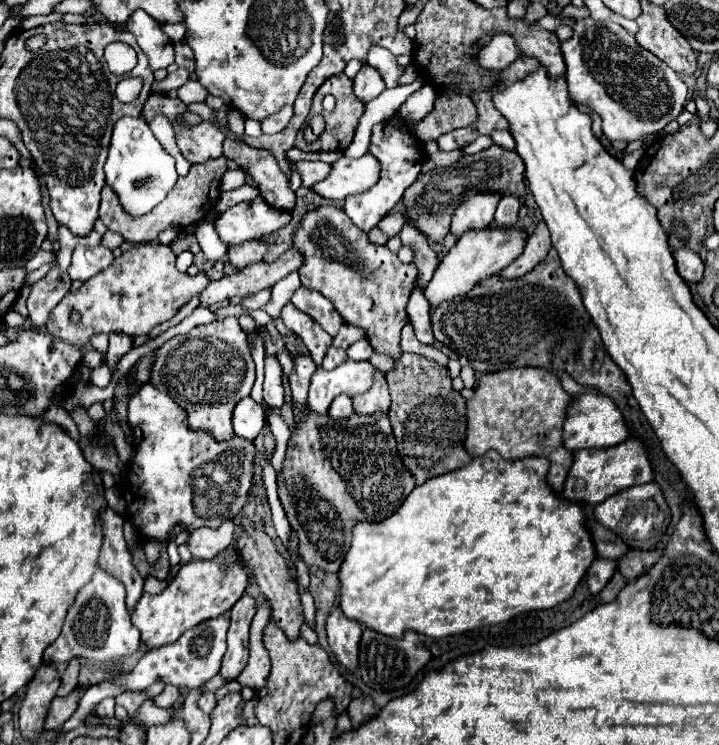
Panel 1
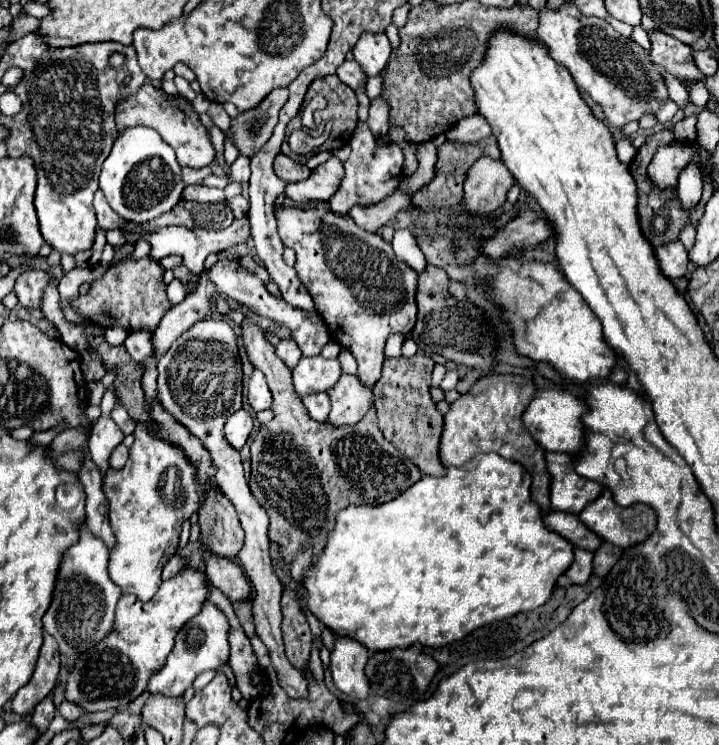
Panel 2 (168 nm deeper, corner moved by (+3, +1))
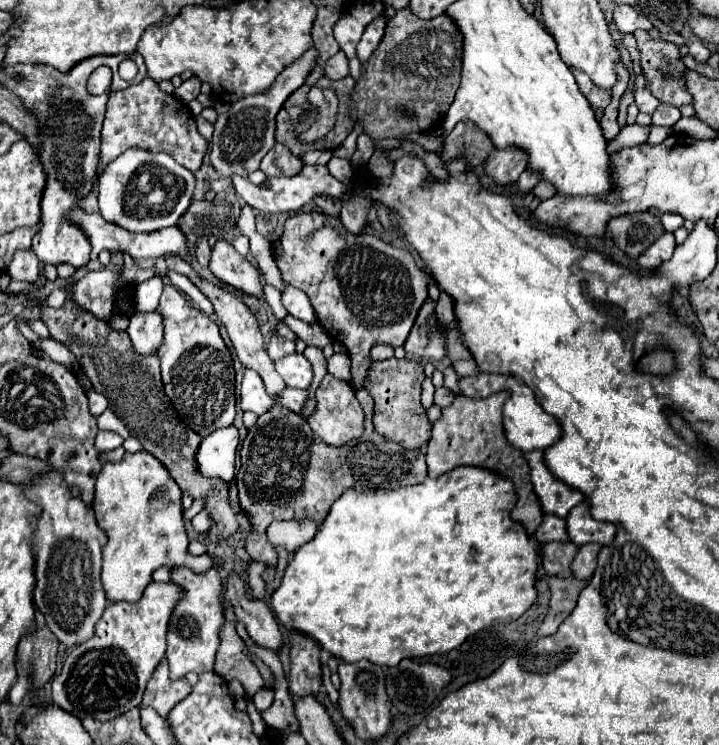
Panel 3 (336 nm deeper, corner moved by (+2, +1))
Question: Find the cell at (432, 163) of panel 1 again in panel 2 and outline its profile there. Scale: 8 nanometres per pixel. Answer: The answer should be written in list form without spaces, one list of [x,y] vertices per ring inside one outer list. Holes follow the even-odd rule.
[[[396,190],[394,194],[386,196],[378,204],[372,204],[372,206],[354,206],[348,214],[352,216],[352,220],[360,228],[370,230],[370,232],[378,232],[378,228],[382,228],[390,218],[394,218],[396,212],[400,212],[408,204],[410,204],[410,196],[406,196],[404,192]]]

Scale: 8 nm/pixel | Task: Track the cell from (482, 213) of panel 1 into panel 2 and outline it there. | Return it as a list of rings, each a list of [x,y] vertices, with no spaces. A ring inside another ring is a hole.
[[[488,156],[478,158],[464,180],[464,206],[470,212],[494,212],[506,200],[514,176],[502,164]]]

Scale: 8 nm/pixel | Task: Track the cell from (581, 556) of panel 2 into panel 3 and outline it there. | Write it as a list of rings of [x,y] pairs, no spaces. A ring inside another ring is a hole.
[[[549,542],[543,546],[543,570],[549,576],[569,576],[571,562],[577,554],[577,544],[573,542]]]

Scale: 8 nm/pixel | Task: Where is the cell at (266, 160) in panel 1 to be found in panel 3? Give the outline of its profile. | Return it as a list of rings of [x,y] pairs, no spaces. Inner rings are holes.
[[[323,212],[293,214],[285,222],[279,242],[285,250],[283,258],[277,260],[283,280],[287,284],[303,290],[309,296],[311,306],[313,306],[323,330],[335,342],[341,342],[345,346],[345,350],[349,352],[349,356],[353,360],[351,386],[355,390],[361,390],[365,384],[365,378],[369,376],[369,368],[371,368],[371,356],[369,356],[371,348],[375,344],[389,344],[393,348],[405,344],[405,340],[411,332],[411,326],[415,322],[415,316],[427,298],[427,274],[421,268],[417,268],[409,250],[387,244],[377,236],[349,234],[339,218],[327,216]]]

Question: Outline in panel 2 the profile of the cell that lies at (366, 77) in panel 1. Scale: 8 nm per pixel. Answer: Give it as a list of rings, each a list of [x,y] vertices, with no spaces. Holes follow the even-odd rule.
[[[348,60],[338,66],[336,76],[338,76],[344,84],[348,84],[352,90],[356,90],[358,86],[362,86],[364,80],[366,80],[366,76],[364,76],[364,72],[360,72],[358,64],[356,64],[356,62],[348,62]]]

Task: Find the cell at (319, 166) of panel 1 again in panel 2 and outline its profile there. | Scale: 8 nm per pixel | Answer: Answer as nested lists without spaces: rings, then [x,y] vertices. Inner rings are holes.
[[[280,154],[274,160],[274,174],[280,174],[280,180],[284,180],[284,182],[298,182],[298,180],[306,180],[310,176],[310,168],[306,164],[298,164],[298,162],[290,160],[288,156]]]

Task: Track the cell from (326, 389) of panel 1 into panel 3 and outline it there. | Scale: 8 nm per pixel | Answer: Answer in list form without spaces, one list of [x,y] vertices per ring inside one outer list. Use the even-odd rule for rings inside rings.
[[[291,354],[283,360],[277,360],[275,368],[283,376],[283,380],[289,388],[309,390],[309,386],[313,382],[313,368],[311,368],[309,360],[305,360],[303,354]]]

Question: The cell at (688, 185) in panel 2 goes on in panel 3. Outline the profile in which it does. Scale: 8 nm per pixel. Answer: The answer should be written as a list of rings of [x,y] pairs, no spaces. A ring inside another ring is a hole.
[[[665,212],[665,214],[661,214],[661,220],[663,220],[663,226],[665,226],[667,232],[673,232],[673,230],[681,228],[683,222],[685,222],[685,218],[677,212]]]

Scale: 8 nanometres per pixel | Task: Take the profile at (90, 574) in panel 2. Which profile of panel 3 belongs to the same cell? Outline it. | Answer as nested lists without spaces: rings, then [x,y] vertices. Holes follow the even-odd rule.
[[[51,470],[27,484],[25,496],[43,508],[41,516],[33,522],[33,552],[37,562],[35,604],[57,640],[67,648],[73,648],[93,636],[95,624],[107,608],[107,596],[101,584],[101,552],[107,536],[99,528],[95,512],[79,498],[71,496],[59,470]]]

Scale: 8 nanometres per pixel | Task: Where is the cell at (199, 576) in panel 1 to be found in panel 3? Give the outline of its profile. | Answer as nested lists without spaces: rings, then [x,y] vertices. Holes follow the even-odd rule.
[[[151,582],[137,604],[109,604],[95,626],[93,638],[73,648],[63,672],[53,678],[53,702],[77,718],[91,716],[95,720],[109,720],[139,706],[149,678],[165,658],[169,620],[183,592],[173,582]]]

